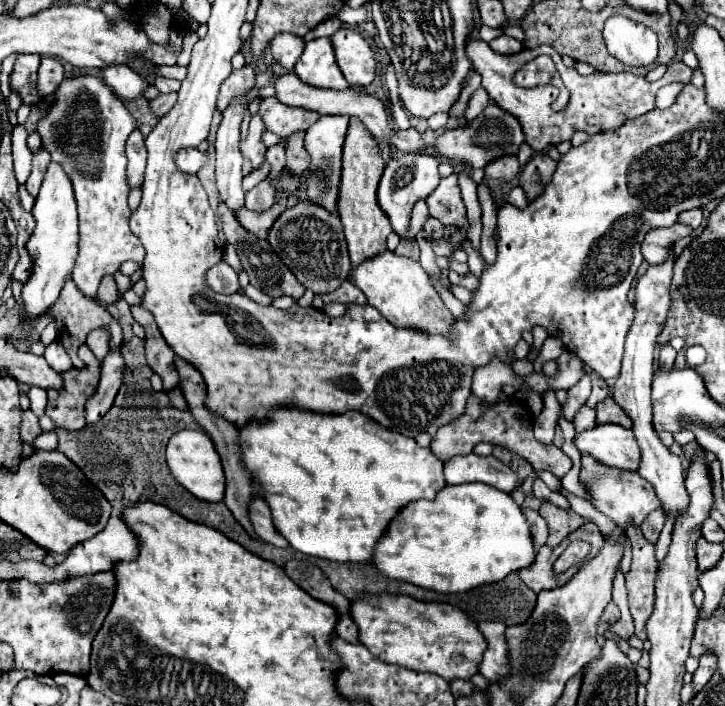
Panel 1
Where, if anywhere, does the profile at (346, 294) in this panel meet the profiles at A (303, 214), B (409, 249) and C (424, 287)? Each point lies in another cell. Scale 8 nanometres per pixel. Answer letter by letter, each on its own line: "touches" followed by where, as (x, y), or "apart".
A: touches (335, 288)
B: apart
C: touches (358, 288)

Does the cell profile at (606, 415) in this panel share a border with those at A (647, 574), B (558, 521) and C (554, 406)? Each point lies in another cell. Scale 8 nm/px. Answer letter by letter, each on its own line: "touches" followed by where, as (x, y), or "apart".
A: apart
B: apart
C: apart

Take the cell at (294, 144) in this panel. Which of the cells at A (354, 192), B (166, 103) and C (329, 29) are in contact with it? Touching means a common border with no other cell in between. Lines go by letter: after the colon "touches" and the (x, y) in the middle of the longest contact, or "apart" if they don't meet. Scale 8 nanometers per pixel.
A: apart
B: apart
C: apart

